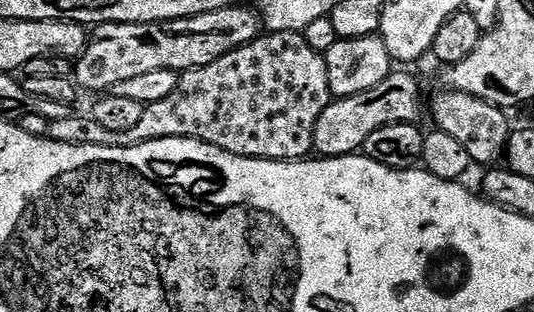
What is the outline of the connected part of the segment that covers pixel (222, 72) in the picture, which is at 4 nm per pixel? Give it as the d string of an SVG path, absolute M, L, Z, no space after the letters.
M267 32L252 42L246 42L241 48L221 56L221 60L213 60L213 64L182 71L173 93L165 96L165 100L157 100L157 104L145 106L145 116L141 116L137 128L132 128L129 132L108 132L89 116L83 115L82 118L79 112L72 112L65 120L52 122L47 137L55 142L74 146L120 146L121 148L162 138L192 138L235 154L238 158L293 162L312 157L317 120L321 120L321 112L325 112L325 108L332 100L326 57L309 45L309 40L305 40L302 32L298 34Z

